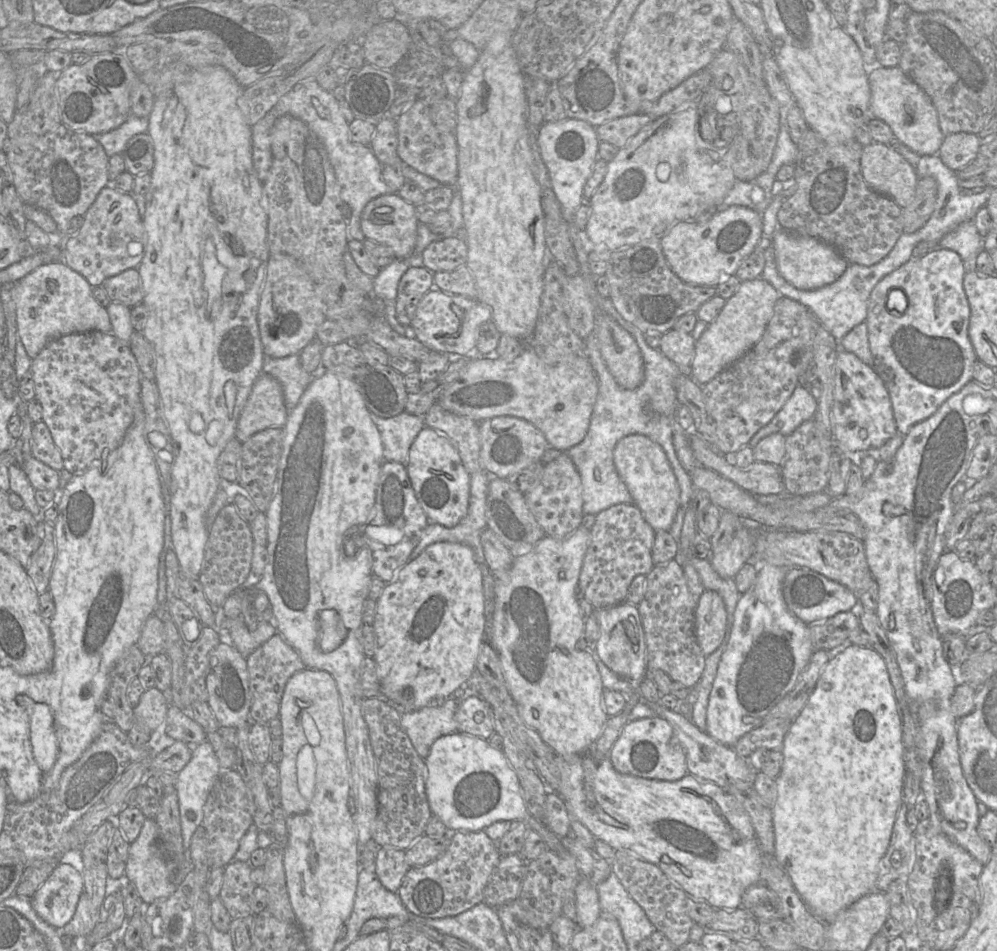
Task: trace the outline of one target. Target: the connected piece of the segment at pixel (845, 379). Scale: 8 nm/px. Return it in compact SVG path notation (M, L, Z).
M843 349L838 350L835 362L831 425L834 447L845 453L861 455L861 457L867 450L882 446L897 433L890 396L882 378L872 366Z

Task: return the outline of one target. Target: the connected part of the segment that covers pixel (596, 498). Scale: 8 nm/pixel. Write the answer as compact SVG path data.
M610 298L602 299L602 310L609 314L635 339L644 360L644 379L635 389L629 390L622 388L617 384L602 358L596 333L591 333L587 338L583 339L586 357L589 359L597 377L598 395L594 404L587 434L580 443L565 451L572 459L581 478L583 513L597 515L602 510L613 505L633 503L630 492L616 470L613 460L613 451L617 442L623 437L630 434L643 434L661 446L677 479L680 489L679 505L669 532L675 540L678 541L681 534L684 515L690 505L695 487L689 472L683 468L674 449L673 429L675 417L651 415L646 412L645 407L650 396L656 391L667 391L669 390L669 386L675 391L675 378L680 373L689 373L689 371L682 371L682 369L668 359L659 348L651 348L645 340L645 334L621 316Z

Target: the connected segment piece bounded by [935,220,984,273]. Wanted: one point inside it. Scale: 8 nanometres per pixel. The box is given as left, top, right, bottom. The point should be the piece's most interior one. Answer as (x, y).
(965, 240)

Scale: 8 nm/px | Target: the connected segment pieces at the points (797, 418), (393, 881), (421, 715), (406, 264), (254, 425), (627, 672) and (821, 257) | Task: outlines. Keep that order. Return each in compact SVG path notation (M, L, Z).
M798 384L783 407L777 412L777 414L771 419L768 424L763 426L752 436L747 446L753 448L762 438L773 433L781 433L784 436L788 436L803 422L812 419L814 417L816 409L817 400L812 396L809 390L807 390L804 386Z
M394 847L377 848L374 871L387 890L397 893L409 869L405 850Z
M449 697L437 705L401 714L401 725L419 756L425 760L434 741L458 731L454 718L460 700Z
M412 254L405 259L395 259L393 263L380 269L374 278L373 296L382 304L383 316L390 327L402 336L411 336L409 327L401 325L396 317L397 288L402 275L414 265L419 264L420 254Z
M262 373L255 381L238 417L235 436L244 443L269 427L283 427L288 413L280 383Z
M624 601L620 604L608 608L595 609L595 611L597 614L600 632L599 639L596 644L596 650L600 659L612 671L614 671L622 678L637 683L639 689L639 683L645 676L647 676L647 647L638 606Z
M778 229L772 236L776 266L779 274L800 290L814 290L838 280L849 262L831 245L813 237Z

